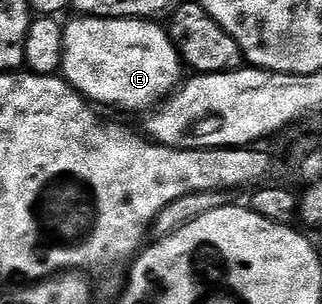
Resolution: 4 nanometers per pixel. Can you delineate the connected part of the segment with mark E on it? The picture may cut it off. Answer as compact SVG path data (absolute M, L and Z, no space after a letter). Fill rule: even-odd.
M73 16L69 23L64 23L60 73L77 93L98 107L114 106L117 110L152 111L180 87L183 81L181 70L183 71L183 63L175 44L169 39L168 29L156 21L144 18Z

